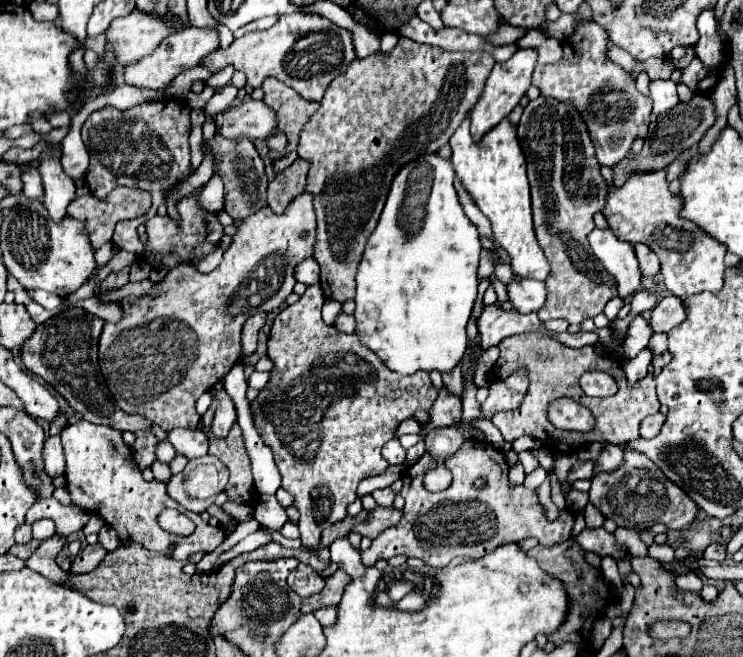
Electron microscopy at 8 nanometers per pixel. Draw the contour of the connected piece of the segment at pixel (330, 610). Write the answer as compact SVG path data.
M330 606L317 610L314 616L316 616L316 620L318 620L322 626L334 626L334 624L336 624L336 614L338 614L336 606Z

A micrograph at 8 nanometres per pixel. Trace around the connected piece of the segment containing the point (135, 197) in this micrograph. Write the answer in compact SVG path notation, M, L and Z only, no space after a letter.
M116 188L112 190L112 194L108 194L108 198L104 200L98 200L96 196L92 194L86 194L86 196L80 196L72 202L72 206L68 206L68 214L76 220L80 220L88 234L90 234L90 242L94 248L100 248L102 244L110 242L112 238L112 230L114 230L114 224L118 220L126 220L126 218L136 218L136 216L142 216L144 212L148 212L148 206L152 204L150 200L150 194L146 190L140 190L140 188Z

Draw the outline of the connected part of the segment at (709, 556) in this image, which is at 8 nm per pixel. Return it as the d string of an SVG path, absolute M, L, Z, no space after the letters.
M718 542L710 544L710 546L704 550L704 558L706 558L706 560L724 560L724 556L726 556L726 546L724 546L724 544L718 544Z

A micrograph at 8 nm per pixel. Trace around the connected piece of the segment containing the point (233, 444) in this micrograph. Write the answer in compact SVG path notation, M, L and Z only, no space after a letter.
M213 397L210 408L202 416L203 431L210 442L208 453L218 456L230 470L230 480L228 480L228 486L224 490L228 494L228 498L234 502L242 502L242 504L256 504L256 496L252 494L250 456L246 452L240 426L234 424L230 434L224 440L220 440L210 433L209 427L217 404L217 399Z

